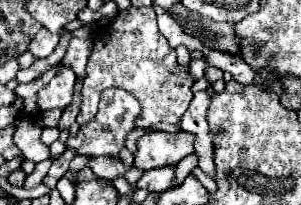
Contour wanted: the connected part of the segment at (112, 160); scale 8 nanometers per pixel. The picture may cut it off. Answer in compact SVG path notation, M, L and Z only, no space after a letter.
M95 157L89 161L89 169L97 175L97 177L103 177L103 179L115 179L115 177L125 177L133 189L135 189L135 183L137 179L143 175L143 171L137 171L137 167L131 167L127 169L119 157Z

